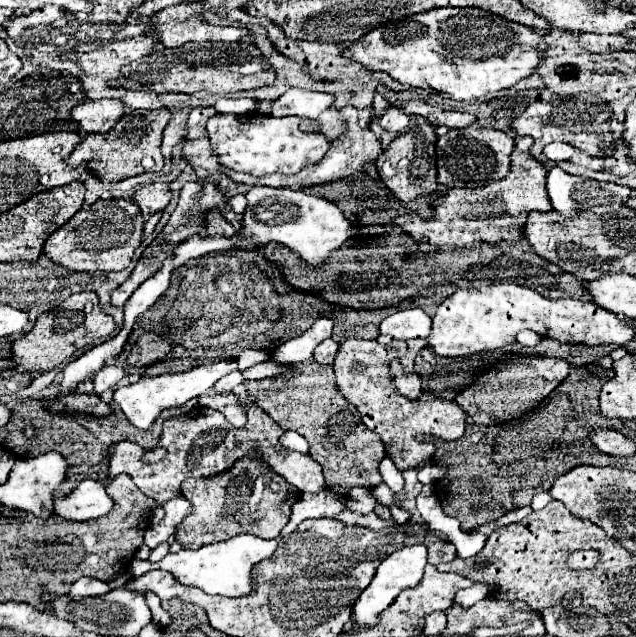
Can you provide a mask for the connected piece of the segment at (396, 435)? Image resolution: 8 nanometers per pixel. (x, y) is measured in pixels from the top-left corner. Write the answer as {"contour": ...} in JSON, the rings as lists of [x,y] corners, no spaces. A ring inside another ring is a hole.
{"contour":[[[350,338],[340,344],[340,350],[334,360],[334,372],[338,380],[338,390],[352,402],[366,428],[376,432],[384,446],[390,460],[396,464],[398,470],[410,470],[430,460],[436,446],[418,442],[418,436],[436,436],[436,438],[460,438],[466,428],[466,412],[448,400],[436,402],[420,402],[420,400],[406,400],[392,384],[390,364],[396,358],[406,354],[406,342],[392,340],[388,346],[378,344],[376,340],[356,340]]]}

